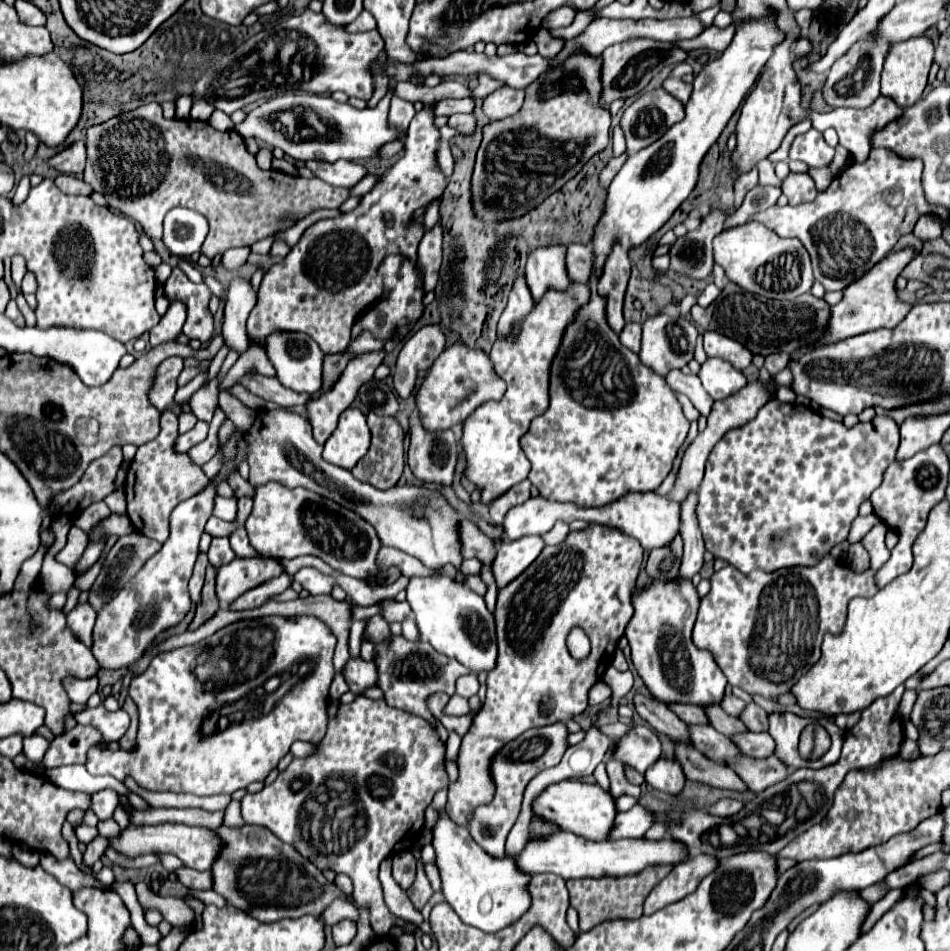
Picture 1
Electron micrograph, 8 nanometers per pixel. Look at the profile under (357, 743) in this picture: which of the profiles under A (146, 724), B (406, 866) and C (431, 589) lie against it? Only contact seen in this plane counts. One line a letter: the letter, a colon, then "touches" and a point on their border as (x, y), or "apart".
A: touches (326, 730)
B: touches (399, 852)
C: apart

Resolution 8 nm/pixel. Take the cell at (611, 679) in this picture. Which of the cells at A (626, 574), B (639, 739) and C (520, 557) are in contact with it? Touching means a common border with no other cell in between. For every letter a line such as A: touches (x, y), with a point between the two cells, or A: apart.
A: touches (604, 671)
B: apart
C: apart

